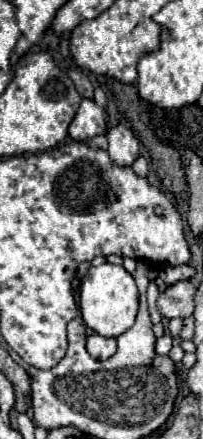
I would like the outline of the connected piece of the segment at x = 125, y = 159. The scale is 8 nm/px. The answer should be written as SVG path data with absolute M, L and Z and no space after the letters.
M113 126L107 132L109 140L109 156L117 166L131 166L139 156L139 140L135 134L125 126Z

